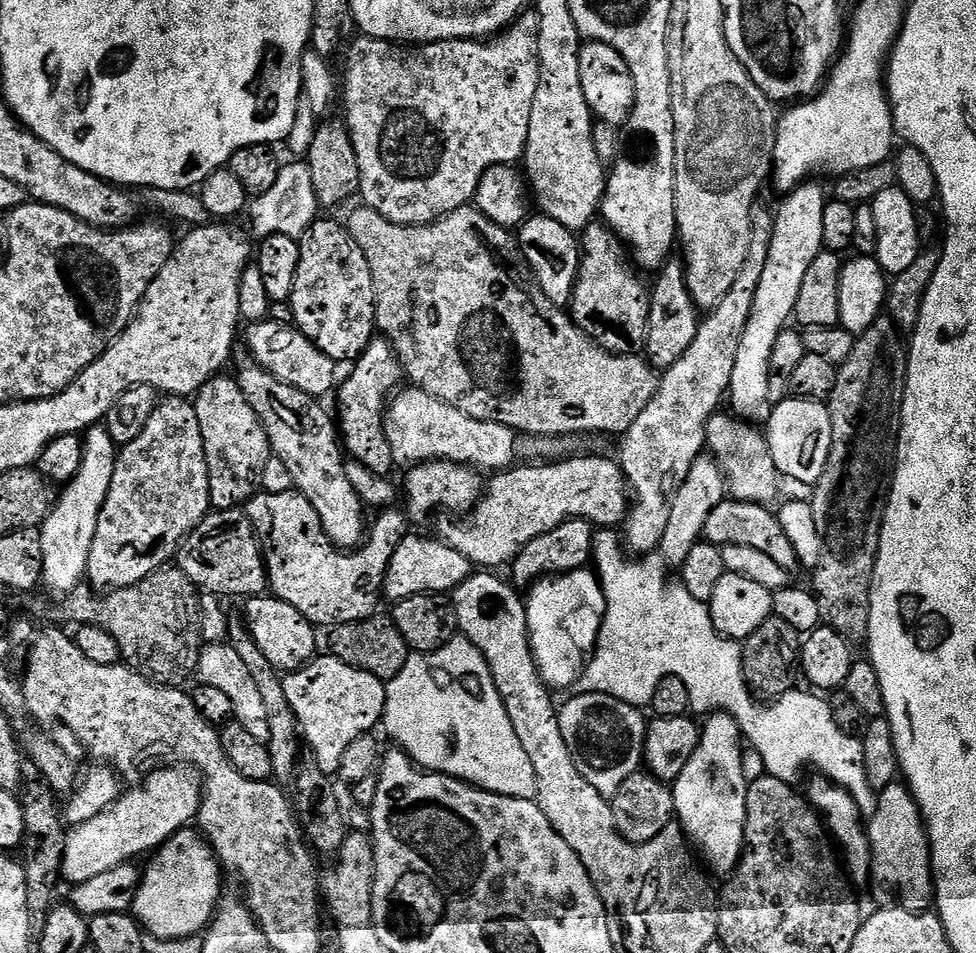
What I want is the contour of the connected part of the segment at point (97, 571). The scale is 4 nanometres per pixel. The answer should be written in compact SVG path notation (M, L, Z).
M168 396L157 403L146 430L134 442L119 449L114 466L114 482L100 511L94 546L90 546L86 580L97 590L134 586L165 567L177 555L185 538L203 522L212 508L208 459L202 438L202 426L195 403L183 396Z

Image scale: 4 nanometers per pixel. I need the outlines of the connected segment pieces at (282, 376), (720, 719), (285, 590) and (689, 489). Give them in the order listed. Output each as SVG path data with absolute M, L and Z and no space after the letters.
M272 319L263 320L261 324L253 324L247 329L248 344L251 355L256 361L274 374L279 380L286 382L302 390L306 394L317 398L324 398L324 395L337 383L336 368L337 361L330 359L322 350L318 350L312 343L303 336L299 328L290 324L279 324Z
M720 710L705 720L708 721L703 721L698 750L694 750L686 770L671 785L675 819L702 860L704 855L705 865L708 863L716 872L731 874L744 852L746 794L750 783L742 774L745 749L740 748L742 733L733 716Z
M290 491L282 494L265 492L256 493L246 505L250 522L256 527L256 535L260 538L260 547L264 554L264 562L268 569L268 583L277 600L290 602L294 610L301 612L314 626L331 630L346 622L358 622L377 615L376 608L382 601L386 570L390 566L390 558L394 558L394 550L398 550L398 542L410 534L410 520L399 507L383 509L376 521L371 521L370 531L358 550L341 550L330 542L326 530L322 530L322 518L318 518L318 510L301 492Z
M702 454L690 466L690 474L686 474L686 482L682 482L682 490L678 490L674 498L674 510L670 510L670 518L666 525L666 534L662 534L658 552L663 556L669 569L678 570L686 562L690 550L701 543L706 526L706 518L729 495L728 482L724 479L724 471L711 455Z

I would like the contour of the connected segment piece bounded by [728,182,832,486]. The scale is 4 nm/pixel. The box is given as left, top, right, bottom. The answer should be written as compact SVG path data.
M805 182L792 189L783 197L780 209L775 209L776 221L772 227L770 238L770 250L766 254L766 266L762 269L762 282L758 282L758 294L754 294L754 310L750 310L750 322L746 322L746 330L742 334L742 342L738 346L738 358L734 358L734 374L730 378L728 396L731 411L741 420L748 421L753 426L766 427L770 454L774 458L774 466L779 470L781 477L797 480L800 484L814 486L822 478L824 471L828 469L828 459L832 450L832 416L827 407L819 400L797 400L784 398L772 412L774 398L770 394L770 374L772 373L772 355L774 354L774 342L778 342L778 334L785 331L787 320L793 319L798 294L802 294L802 282L806 282L806 274L810 274L810 266L814 258L818 258L820 252L825 251L822 242L822 218L826 214L826 206L829 197L824 196L824 188L816 182Z

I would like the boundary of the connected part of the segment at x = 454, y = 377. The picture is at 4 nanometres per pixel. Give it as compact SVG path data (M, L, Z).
M367 206L359 207L349 214L346 227L354 242L358 242L358 246L366 254L366 262L370 262L370 274L374 278L376 291L376 326L390 341L400 359L401 369L412 379L409 381L415 387L426 390L426 394L434 394L434 398L462 410L462 414L470 418L501 424L527 437L569 438L568 436L576 436L579 432L609 432L610 435L619 437L628 432L638 419L638 414L642 414L642 410L650 406L650 398L654 398L658 383L657 369L643 355L615 356L613 352L607 352L575 324L561 305L550 302L550 298L546 298L542 286L536 281L532 267L524 261L519 239L507 227L495 224L475 206L459 208L429 224L399 224L392 222L378 210Z

